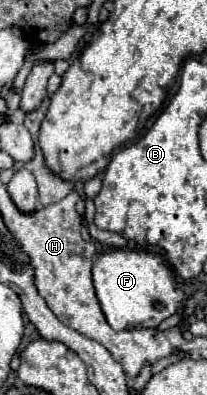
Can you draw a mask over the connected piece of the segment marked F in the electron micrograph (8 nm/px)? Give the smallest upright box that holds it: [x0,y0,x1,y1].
[94,250,184,330]

